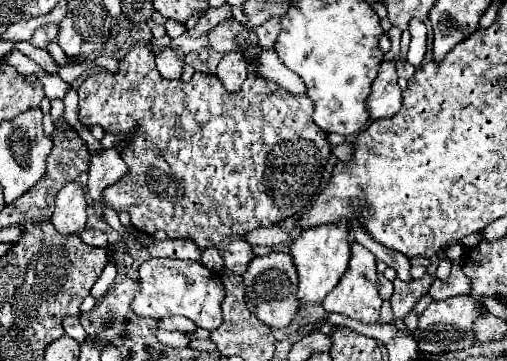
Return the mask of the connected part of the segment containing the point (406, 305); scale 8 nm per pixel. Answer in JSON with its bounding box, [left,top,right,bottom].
[390,274,436,324]

